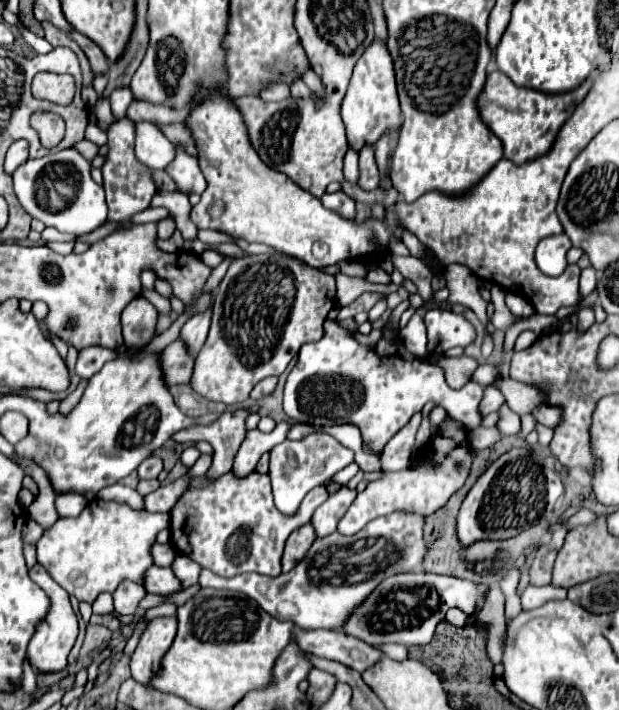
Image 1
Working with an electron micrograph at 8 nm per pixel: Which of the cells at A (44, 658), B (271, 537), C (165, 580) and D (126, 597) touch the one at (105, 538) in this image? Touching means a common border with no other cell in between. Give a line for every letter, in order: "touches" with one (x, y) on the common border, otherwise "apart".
A: touches (53, 578)
B: touches (169, 520)
C: touches (144, 574)
D: touches (128, 580)

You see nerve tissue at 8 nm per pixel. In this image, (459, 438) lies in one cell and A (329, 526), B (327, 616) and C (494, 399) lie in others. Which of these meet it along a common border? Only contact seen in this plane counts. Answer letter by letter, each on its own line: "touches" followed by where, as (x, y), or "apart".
A: touches (346, 511)
B: touches (381, 516)
C: apart

